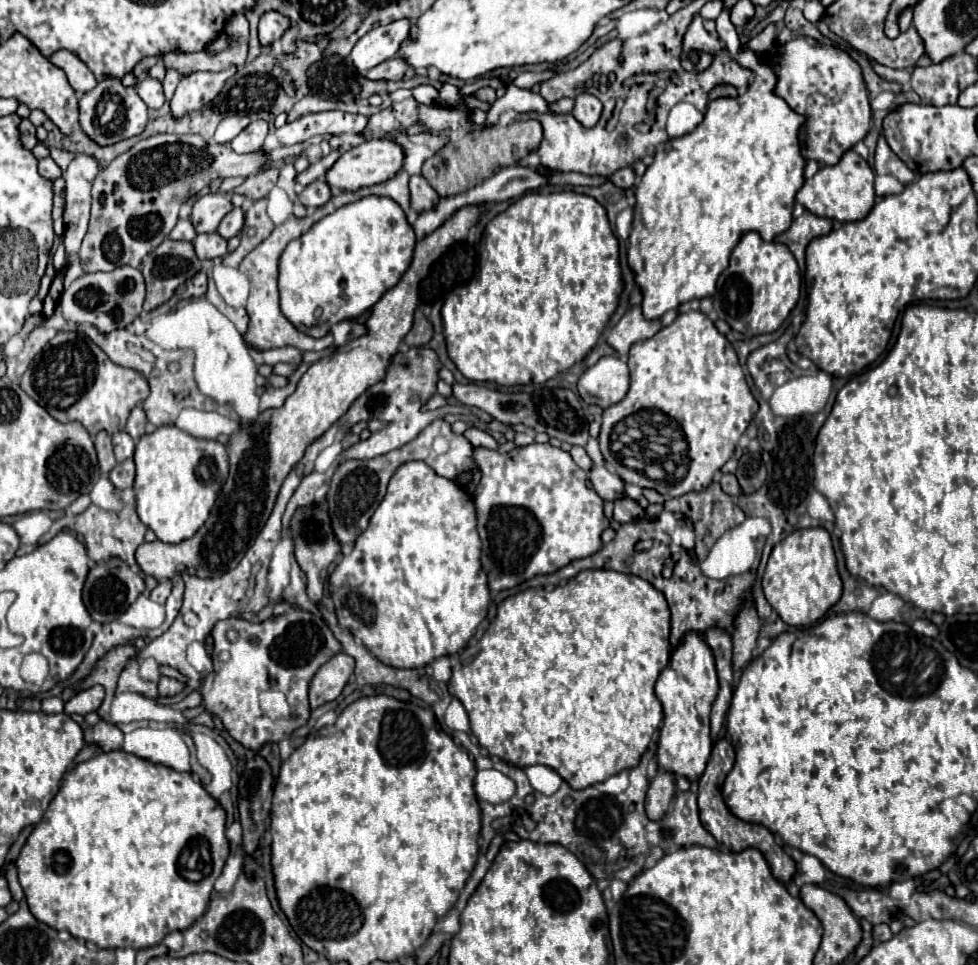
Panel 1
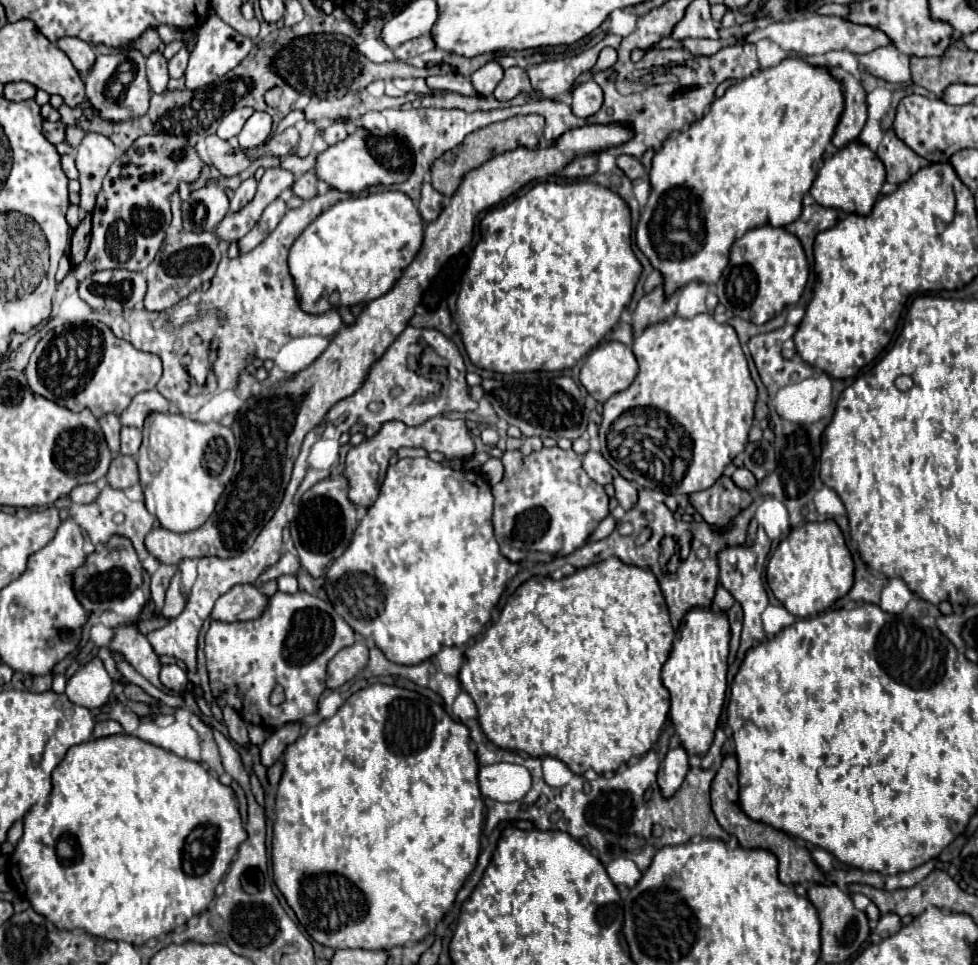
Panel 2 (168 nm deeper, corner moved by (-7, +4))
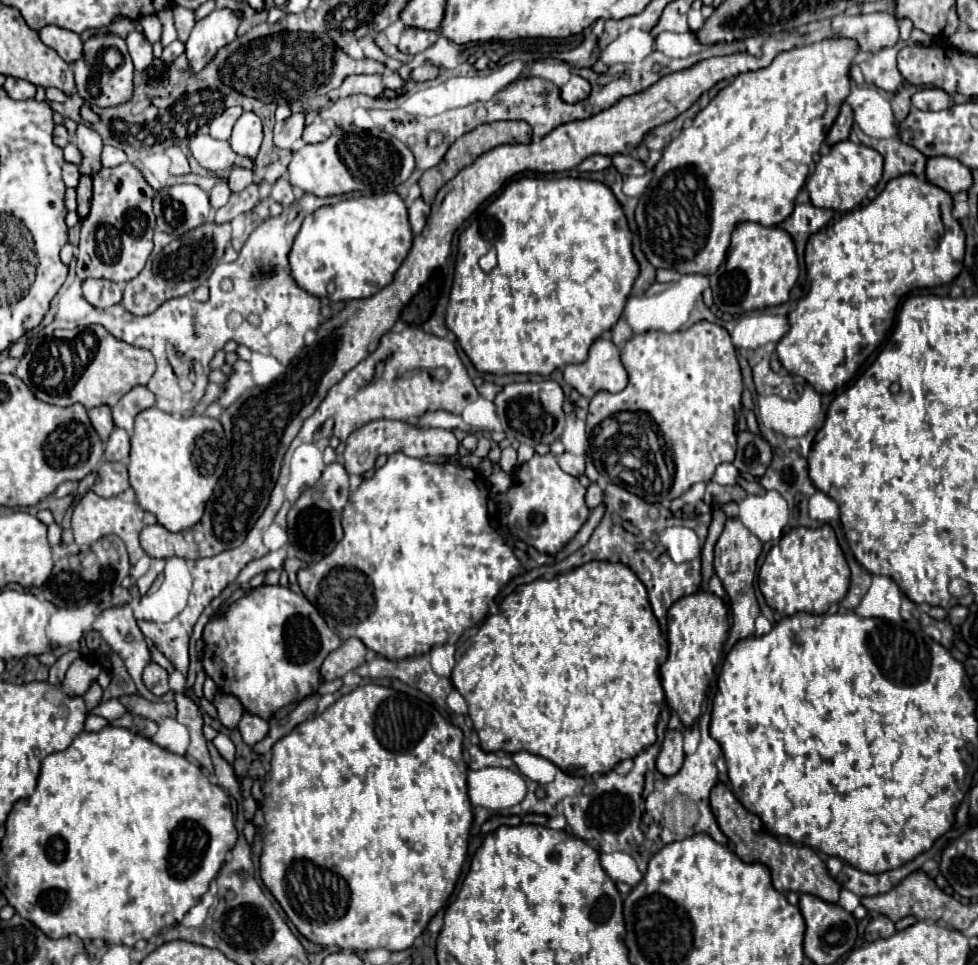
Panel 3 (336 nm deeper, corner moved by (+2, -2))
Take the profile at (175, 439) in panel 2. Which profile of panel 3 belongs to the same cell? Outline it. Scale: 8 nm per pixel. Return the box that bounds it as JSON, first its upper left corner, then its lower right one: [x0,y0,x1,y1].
[129,408,227,532]

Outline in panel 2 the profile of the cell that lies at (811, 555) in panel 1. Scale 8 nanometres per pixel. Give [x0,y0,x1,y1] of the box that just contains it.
[766,520,854,618]

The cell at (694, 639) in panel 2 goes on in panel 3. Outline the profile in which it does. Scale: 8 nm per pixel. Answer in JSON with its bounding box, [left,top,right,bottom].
[661,590,729,726]

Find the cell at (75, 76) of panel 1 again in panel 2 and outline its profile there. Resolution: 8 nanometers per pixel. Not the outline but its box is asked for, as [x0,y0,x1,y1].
[56,36,96,76]

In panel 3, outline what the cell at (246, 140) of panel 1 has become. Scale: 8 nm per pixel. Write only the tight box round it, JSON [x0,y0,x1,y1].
[229,112,263,160]

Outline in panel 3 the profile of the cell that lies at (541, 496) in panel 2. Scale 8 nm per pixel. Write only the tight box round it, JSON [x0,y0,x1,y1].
[501,454,589,554]

